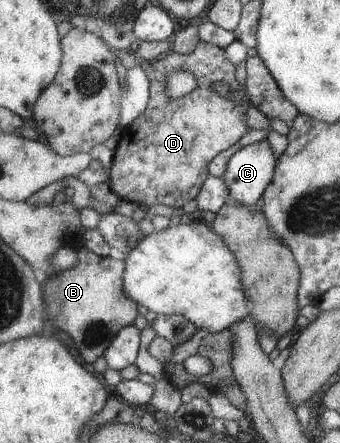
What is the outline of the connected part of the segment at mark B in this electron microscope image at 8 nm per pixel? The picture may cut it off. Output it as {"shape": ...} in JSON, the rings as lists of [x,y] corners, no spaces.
{"shape":[[[78,243],[79,263],[61,270],[42,282],[47,319],[66,332],[83,360],[92,364],[115,338],[116,331],[128,326],[142,311],[123,291],[123,260],[101,257]]]}

